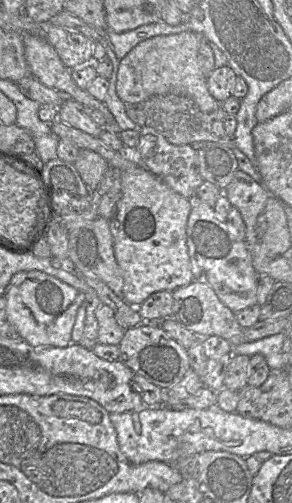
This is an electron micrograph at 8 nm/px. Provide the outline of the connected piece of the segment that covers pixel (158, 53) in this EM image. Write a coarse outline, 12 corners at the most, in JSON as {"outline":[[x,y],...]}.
{"outline":[[184,31],[137,44],[120,61],[125,104],[191,97],[222,103],[198,60],[206,37]]}

